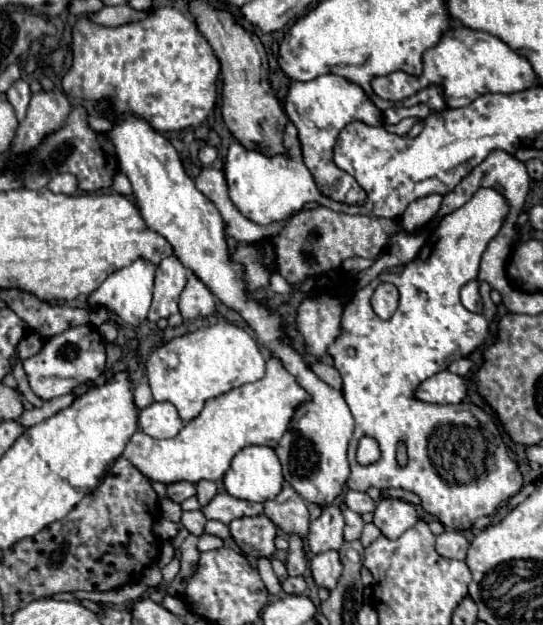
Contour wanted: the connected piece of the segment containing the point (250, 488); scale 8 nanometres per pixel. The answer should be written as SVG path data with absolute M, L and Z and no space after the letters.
M250 445L250 447L244 447L242 451L238 451L236 457L232 459L232 465L224 475L224 489L226 489L226 493L230 493L236 499L264 503L268 499L274 499L280 493L282 481L284 481L282 467L280 467L280 461L278 461L274 449Z

